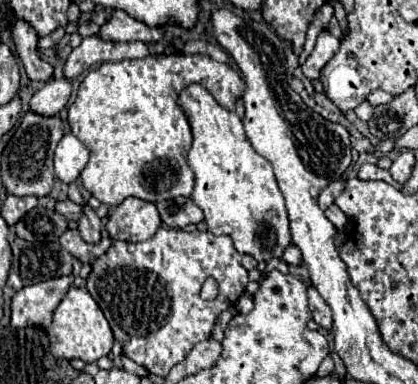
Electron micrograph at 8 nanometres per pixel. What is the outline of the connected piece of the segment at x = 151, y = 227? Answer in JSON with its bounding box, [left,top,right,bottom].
[107,197,161,241]

